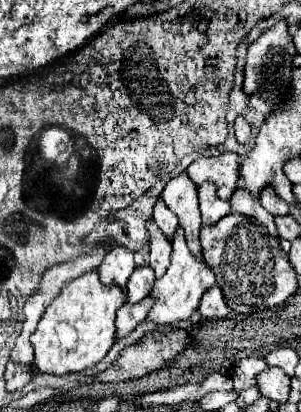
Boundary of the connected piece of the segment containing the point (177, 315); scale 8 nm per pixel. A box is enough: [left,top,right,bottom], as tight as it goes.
[148,232,216,328]

